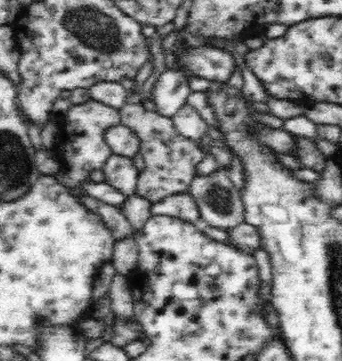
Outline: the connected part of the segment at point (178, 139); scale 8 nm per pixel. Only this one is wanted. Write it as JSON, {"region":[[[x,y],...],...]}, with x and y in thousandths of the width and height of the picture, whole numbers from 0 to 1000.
{"region":[[[368,285],[348,305],[348,319],[354,341],[404,377],[406,421],[421,440],[424,460],[404,485],[398,537],[450,565],[509,537],[547,535],[579,452],[599,435],[576,393],[526,371],[500,327],[421,302],[412,285]]]}

